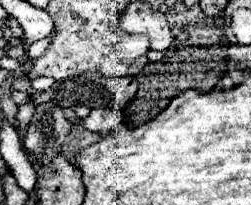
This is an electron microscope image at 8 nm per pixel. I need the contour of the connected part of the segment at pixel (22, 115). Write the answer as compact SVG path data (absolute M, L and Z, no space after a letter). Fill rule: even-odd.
M28 100L28 102L24 102L24 104L18 106L16 122L18 122L18 136L20 136L20 140L26 136L26 128L28 128L28 124L30 124L32 114L34 114L34 106L36 106L36 104L34 104L32 100Z

